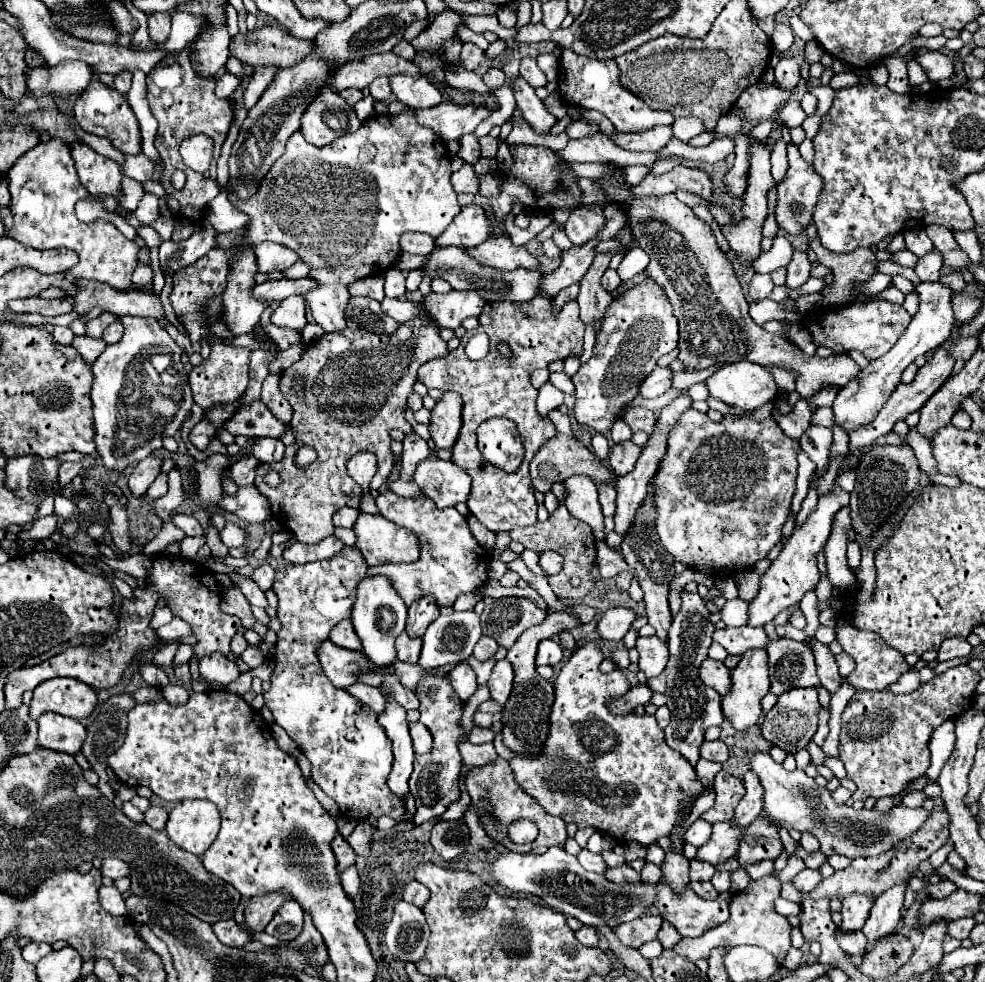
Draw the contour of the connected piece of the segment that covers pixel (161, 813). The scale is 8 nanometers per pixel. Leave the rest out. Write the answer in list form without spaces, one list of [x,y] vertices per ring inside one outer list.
[[[152,806],[150,810],[146,810],[144,812],[144,820],[146,820],[146,824],[150,824],[152,828],[156,828],[156,830],[162,830],[164,828],[164,818],[168,818],[168,812],[164,810],[164,808],[158,808],[158,806]]]

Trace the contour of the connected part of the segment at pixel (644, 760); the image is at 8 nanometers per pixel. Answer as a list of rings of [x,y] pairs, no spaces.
[[[588,642],[572,654],[554,680],[554,704],[550,708],[550,736],[546,744],[534,756],[512,752],[510,766],[518,786],[544,806],[548,814],[562,818],[566,824],[576,822],[578,828],[596,828],[614,840],[650,846],[660,836],[670,836],[674,824],[680,820],[682,802],[696,800],[706,792],[706,786],[700,782],[694,766],[664,742],[664,730],[652,714],[614,714],[608,708],[608,700],[624,696],[630,684],[620,670],[602,674],[598,670],[602,660],[604,656],[596,642]]]

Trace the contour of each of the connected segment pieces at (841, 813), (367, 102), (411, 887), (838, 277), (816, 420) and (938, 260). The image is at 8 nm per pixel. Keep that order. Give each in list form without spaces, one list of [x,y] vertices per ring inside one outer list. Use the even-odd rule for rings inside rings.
[[[752,752],[750,764],[764,788],[764,810],[772,816],[772,820],[780,820],[780,824],[788,830],[810,830],[818,838],[820,848],[826,856],[842,854],[852,860],[860,856],[878,856],[894,848],[894,844],[900,840],[912,836],[928,818],[928,810],[906,808],[902,804],[884,814],[858,806],[836,804],[830,792],[826,788],[820,788],[814,778],[808,778],[804,770],[796,768],[794,772],[786,772],[782,764],[770,758],[768,752]]]
[[[372,96],[362,98],[362,100],[354,106],[354,110],[356,110],[356,114],[358,114],[360,120],[368,120],[370,116],[374,116],[374,98],[372,98]]]
[[[412,880],[408,886],[406,886],[406,890],[404,890],[404,900],[406,902],[412,902],[412,904],[416,904],[418,908],[422,908],[424,904],[426,904],[426,898],[430,896],[430,892],[428,892],[428,888],[424,886],[424,884],[420,884],[420,882],[416,882],[416,880]]]
[[[818,236],[810,242],[810,248],[816,252],[818,262],[828,266],[834,274],[834,284],[824,294],[824,306],[840,308],[850,304],[850,294],[856,294],[852,284],[868,280],[876,272],[876,256],[870,248],[856,248],[848,254],[832,254],[822,244],[818,244]]]
[[[820,408],[820,410],[816,410],[816,416],[812,416],[810,425],[820,424],[824,424],[828,428],[834,426],[834,410],[832,408]]]
[[[934,250],[918,260],[918,266],[914,268],[914,272],[922,282],[938,282],[940,268],[942,268],[942,256],[938,254],[938,250]]]

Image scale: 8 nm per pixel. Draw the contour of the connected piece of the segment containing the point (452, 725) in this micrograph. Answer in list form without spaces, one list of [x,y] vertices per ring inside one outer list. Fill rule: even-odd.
[[[428,676],[424,678],[416,694],[420,698],[420,722],[432,732],[434,736],[434,748],[430,754],[416,756],[414,760],[414,772],[408,780],[410,792],[416,798],[416,814],[414,814],[414,824],[422,824],[434,816],[442,816],[450,802],[460,798],[460,788],[458,788],[458,778],[460,778],[460,752],[458,752],[458,742],[466,740],[464,730],[460,728],[460,716],[464,702],[458,700],[458,694],[450,686],[450,680],[446,676]]]

